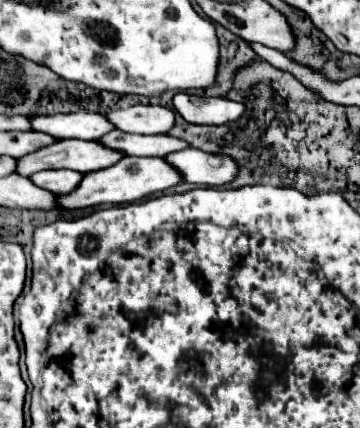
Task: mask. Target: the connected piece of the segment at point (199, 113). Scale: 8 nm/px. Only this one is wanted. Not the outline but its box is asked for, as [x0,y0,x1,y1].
[173,93,245,125]

